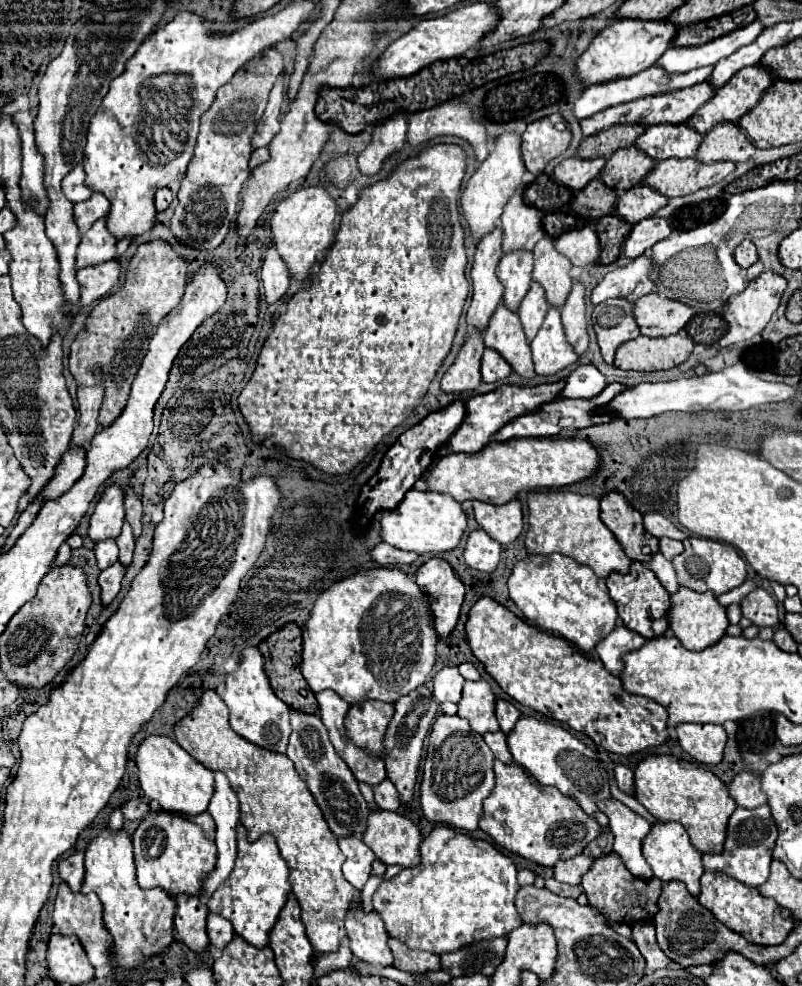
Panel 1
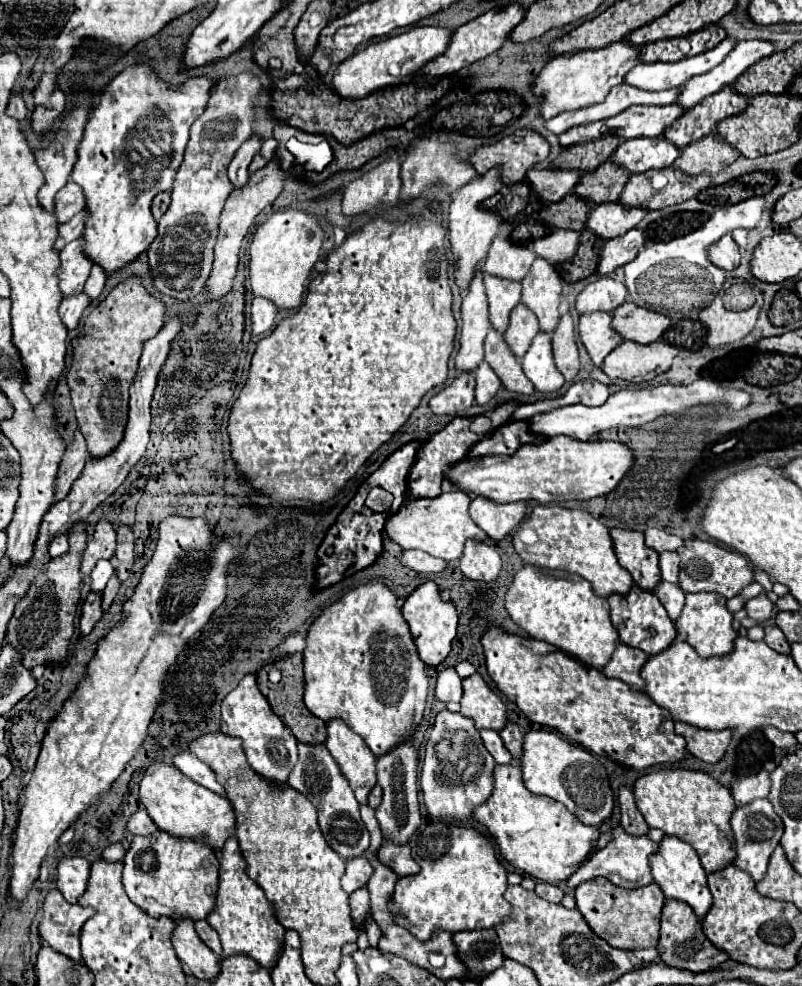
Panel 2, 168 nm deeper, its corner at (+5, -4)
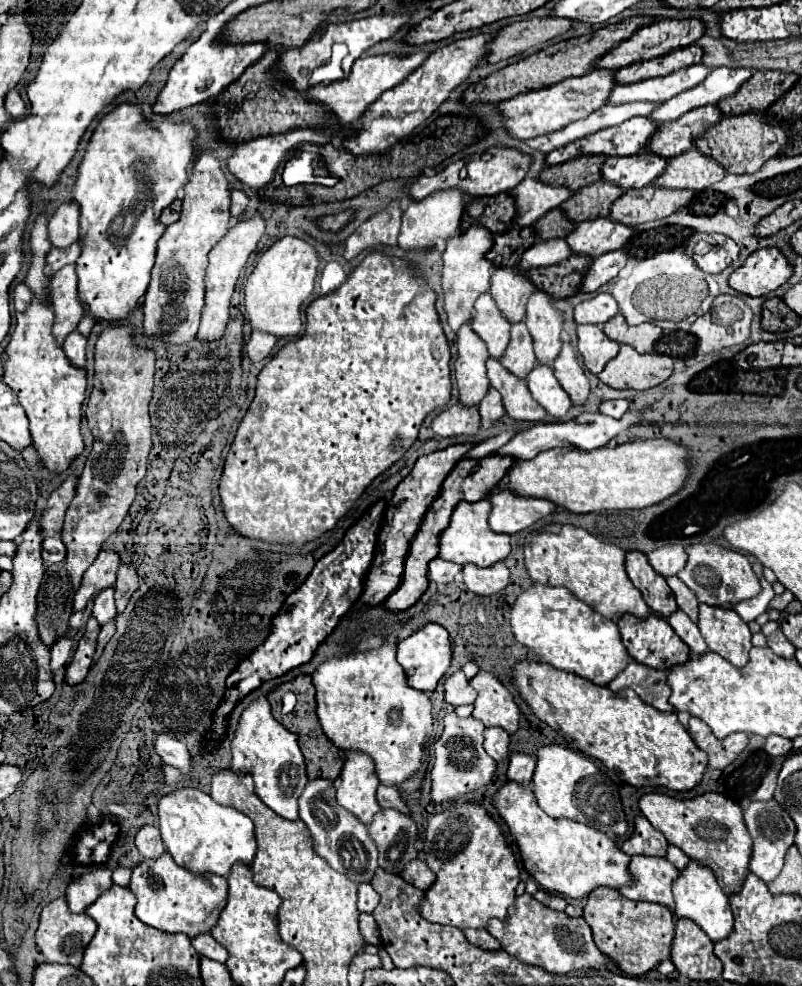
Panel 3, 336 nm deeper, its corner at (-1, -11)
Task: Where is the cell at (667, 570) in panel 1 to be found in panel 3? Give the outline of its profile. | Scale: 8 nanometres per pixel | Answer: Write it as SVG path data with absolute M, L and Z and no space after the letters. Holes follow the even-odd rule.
M680 608L668 618L668 624L670 624L670 626L674 628L674 632L690 646L690 650L692 650L694 654L704 654L704 652L708 652L708 646L706 646L702 634L700 634L698 626L696 626L692 620L688 620L688 616L684 616L684 612L680 612Z

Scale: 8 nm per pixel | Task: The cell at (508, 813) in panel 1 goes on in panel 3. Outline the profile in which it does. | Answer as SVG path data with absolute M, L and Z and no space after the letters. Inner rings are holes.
M510 780L498 788L492 804L506 822L526 872L544 890L562 894L566 898L586 898L594 888L618 888L632 882L628 874L630 856L624 854L614 840L610 840L604 832L596 832L576 820L548 816L536 804L530 786L522 786Z

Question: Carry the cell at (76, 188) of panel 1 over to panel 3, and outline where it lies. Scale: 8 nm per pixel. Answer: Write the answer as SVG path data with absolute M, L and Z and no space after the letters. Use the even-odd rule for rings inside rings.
M74 200L58 206L58 210L54 212L48 224L48 238L52 246L66 248L78 240L78 234L80 234L78 218L80 218L80 206Z

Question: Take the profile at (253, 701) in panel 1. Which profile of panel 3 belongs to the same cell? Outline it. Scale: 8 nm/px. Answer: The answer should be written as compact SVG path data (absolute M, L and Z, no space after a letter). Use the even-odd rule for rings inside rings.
M266 696L256 698L242 710L238 720L238 728L232 738L232 770L250 772L254 778L256 794L260 800L272 808L278 816L286 820L298 818L298 796L308 782L306 762L298 748L298 740L292 732L288 732L274 716L270 714L270 704Z

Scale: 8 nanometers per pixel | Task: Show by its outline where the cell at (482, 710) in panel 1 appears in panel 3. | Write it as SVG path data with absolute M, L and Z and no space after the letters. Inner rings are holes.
M478 672L470 684L478 692L472 718L484 722L486 728L498 726L508 734L514 734L520 712L512 700L512 694L502 686L502 682L490 672Z

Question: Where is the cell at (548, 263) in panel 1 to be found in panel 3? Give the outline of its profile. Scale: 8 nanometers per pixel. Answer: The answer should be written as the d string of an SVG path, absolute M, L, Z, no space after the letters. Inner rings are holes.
M532 292L526 304L526 326L534 338L536 360L542 364L552 364L560 352L562 340L562 314L554 308L554 300L546 292Z

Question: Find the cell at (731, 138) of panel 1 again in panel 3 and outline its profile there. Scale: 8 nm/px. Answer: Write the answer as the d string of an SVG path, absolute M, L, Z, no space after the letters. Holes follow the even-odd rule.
M690 148L676 158L668 160L668 168L654 182L656 186L666 188L688 188L694 192L706 190L712 184L724 178L726 170L712 158L698 152L698 148Z

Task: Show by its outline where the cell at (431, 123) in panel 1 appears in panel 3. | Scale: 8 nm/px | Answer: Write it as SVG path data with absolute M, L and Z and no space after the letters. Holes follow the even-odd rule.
M448 188L444 192L432 192L424 200L412 200L402 214L402 228L398 236L398 244L404 250L416 250L416 248L428 248L434 246L436 238L450 238L458 226L460 226L460 216L466 212L468 206L468 196L458 192L458 188Z

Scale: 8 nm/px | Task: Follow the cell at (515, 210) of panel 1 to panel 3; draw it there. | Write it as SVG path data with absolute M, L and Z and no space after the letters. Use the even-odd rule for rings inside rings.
M494 268L490 294L510 322L524 320L526 300L532 292L534 288L528 284L528 276L524 276L518 268Z

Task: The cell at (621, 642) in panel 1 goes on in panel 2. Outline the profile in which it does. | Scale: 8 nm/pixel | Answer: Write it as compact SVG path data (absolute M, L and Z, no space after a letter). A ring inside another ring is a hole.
M618 643L610 663L604 667L604 675L612 677L612 679L622 679L624 683L642 691L646 683L640 677L640 669L644 667L646 661L648 661L648 655L642 653L640 649Z

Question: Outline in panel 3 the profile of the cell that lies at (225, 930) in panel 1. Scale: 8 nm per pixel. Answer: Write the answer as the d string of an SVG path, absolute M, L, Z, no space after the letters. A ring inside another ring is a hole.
M208 932L206 934L198 934L192 938L192 946L196 948L196 952L200 956L206 956L206 958L212 958L216 962L226 962L228 960L228 950L218 944Z

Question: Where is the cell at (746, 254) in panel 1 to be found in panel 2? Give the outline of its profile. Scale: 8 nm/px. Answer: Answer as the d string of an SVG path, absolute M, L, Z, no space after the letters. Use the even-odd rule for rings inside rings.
M724 235L718 241L714 241L708 247L708 259L710 263L714 263L720 269L732 271L738 263L740 263L740 253L738 253L738 245L732 239L732 235Z

